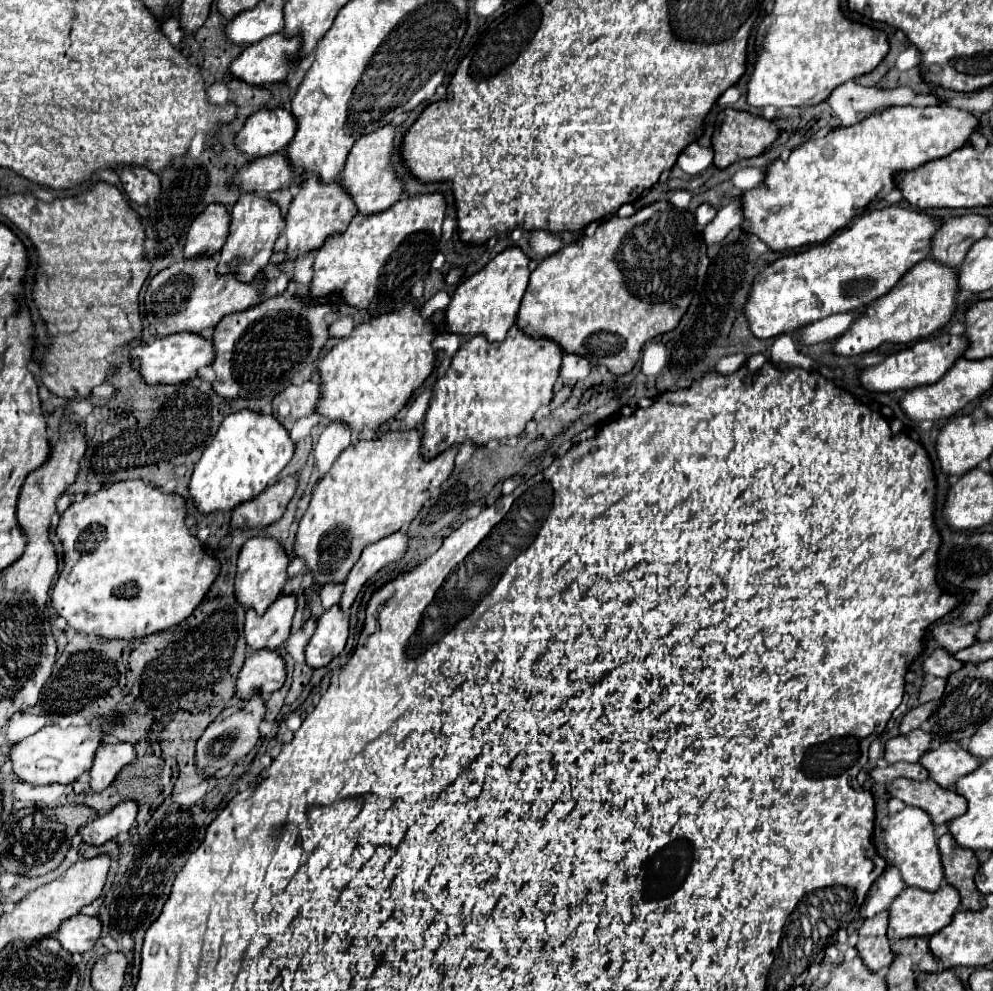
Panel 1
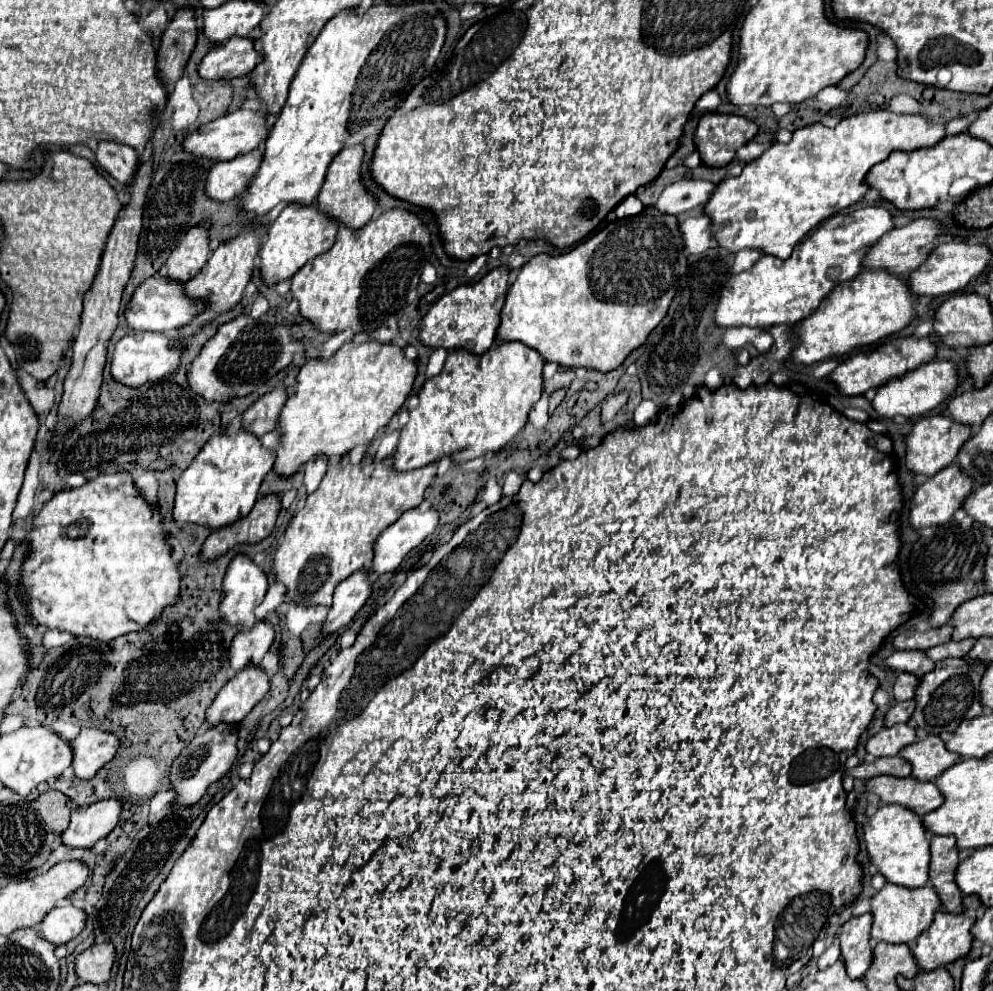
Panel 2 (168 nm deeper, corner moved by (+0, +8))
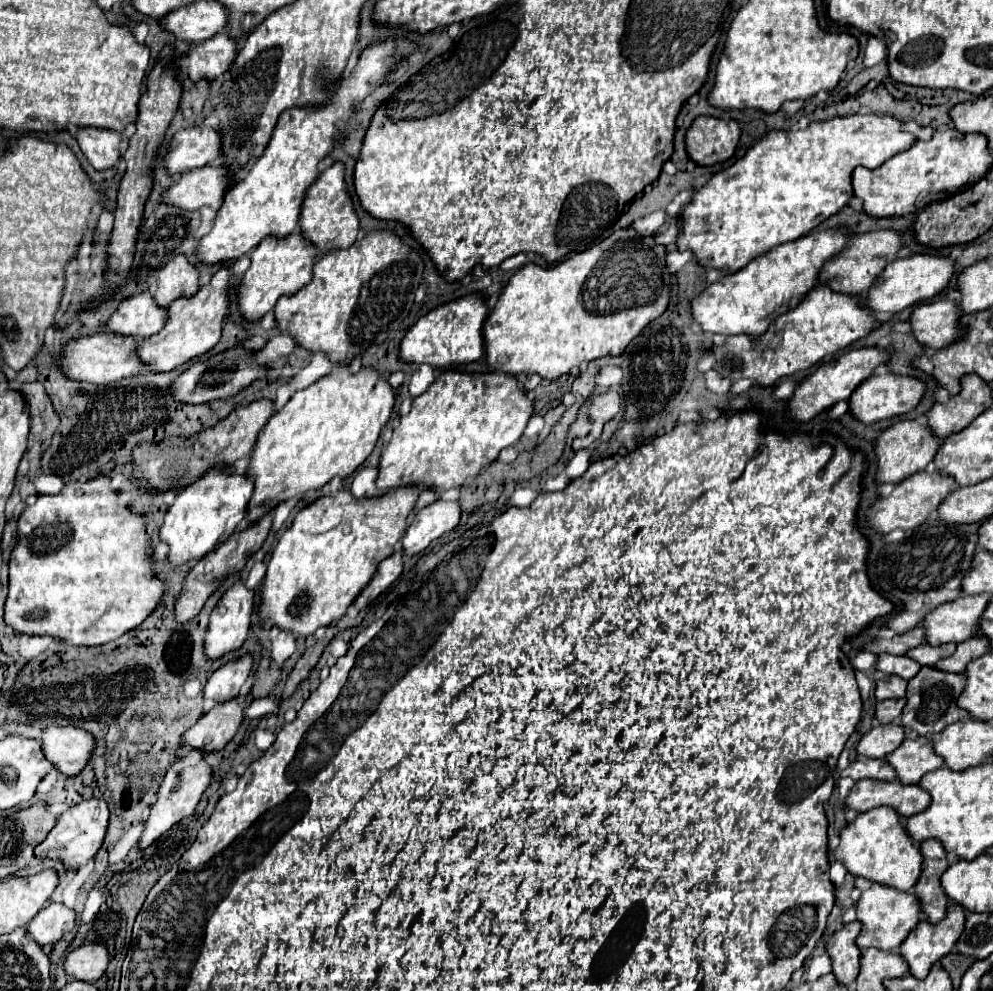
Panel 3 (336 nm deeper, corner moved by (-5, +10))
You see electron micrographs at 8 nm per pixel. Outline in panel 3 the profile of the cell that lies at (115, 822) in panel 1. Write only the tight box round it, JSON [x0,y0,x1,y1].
[36,799,110,869]

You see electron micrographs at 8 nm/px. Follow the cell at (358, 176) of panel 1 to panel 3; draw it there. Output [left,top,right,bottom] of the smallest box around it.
[300,161,360,253]

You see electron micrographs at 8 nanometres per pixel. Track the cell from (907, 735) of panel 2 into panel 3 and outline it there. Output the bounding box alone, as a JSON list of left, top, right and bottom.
[856,723,906,759]

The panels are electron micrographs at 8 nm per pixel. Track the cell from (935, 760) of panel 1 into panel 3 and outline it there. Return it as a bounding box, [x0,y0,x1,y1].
[888,737,942,783]

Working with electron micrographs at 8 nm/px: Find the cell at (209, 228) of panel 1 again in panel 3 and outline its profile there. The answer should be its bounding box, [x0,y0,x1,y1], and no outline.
[154,255,198,307]

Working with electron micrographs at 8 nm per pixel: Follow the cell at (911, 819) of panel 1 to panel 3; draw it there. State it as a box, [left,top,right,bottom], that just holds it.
[832,807,922,891]

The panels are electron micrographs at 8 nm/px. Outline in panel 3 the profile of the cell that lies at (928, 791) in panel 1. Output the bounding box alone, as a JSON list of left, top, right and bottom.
[846,779,930,817]

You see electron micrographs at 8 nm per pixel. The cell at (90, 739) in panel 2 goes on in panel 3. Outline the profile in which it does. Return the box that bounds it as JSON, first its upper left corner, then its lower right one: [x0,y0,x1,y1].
[40,725,96,775]

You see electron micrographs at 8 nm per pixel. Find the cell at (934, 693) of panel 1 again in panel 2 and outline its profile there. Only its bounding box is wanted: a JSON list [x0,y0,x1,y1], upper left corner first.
[893,673,919,701]

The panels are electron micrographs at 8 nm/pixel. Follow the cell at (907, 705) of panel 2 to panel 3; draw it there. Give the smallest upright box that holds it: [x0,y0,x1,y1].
[876,699,906,723]

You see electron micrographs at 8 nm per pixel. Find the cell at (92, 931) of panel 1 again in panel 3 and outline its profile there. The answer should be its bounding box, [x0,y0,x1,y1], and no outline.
[28,903,76,945]

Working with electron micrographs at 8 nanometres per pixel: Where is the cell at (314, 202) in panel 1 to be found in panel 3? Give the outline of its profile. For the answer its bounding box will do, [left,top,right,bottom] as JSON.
[238,233,318,321]

